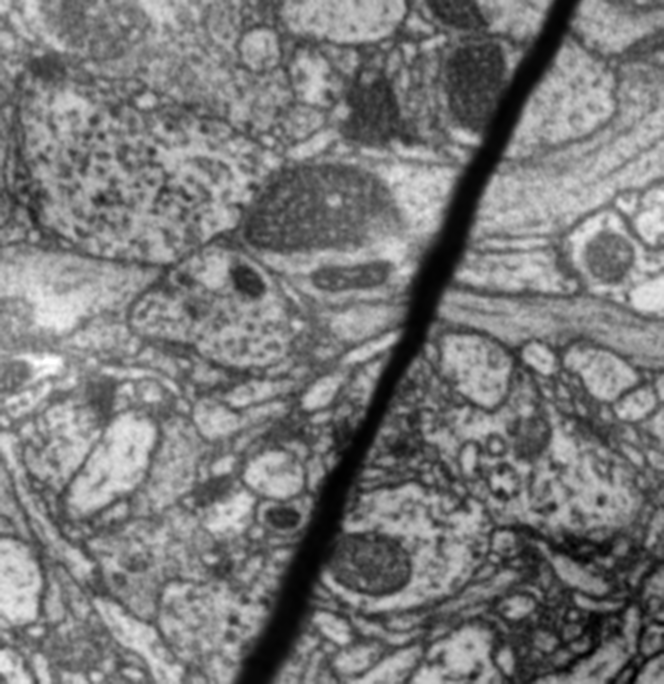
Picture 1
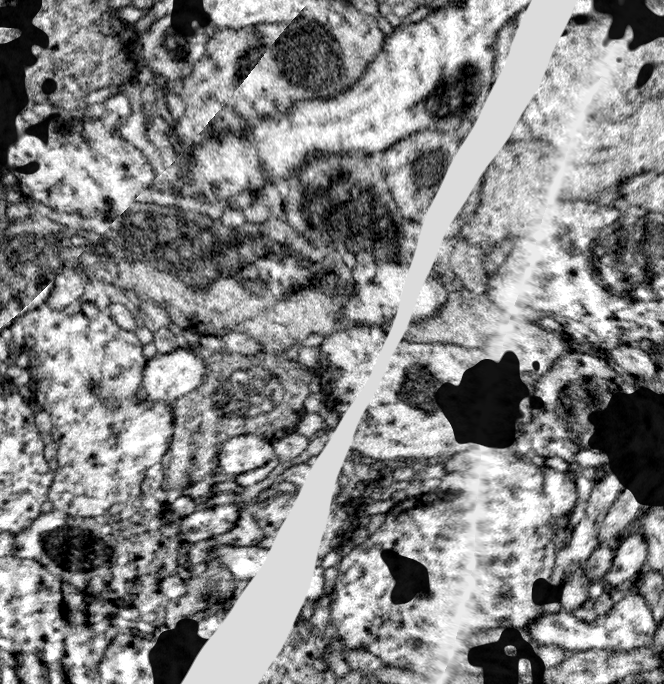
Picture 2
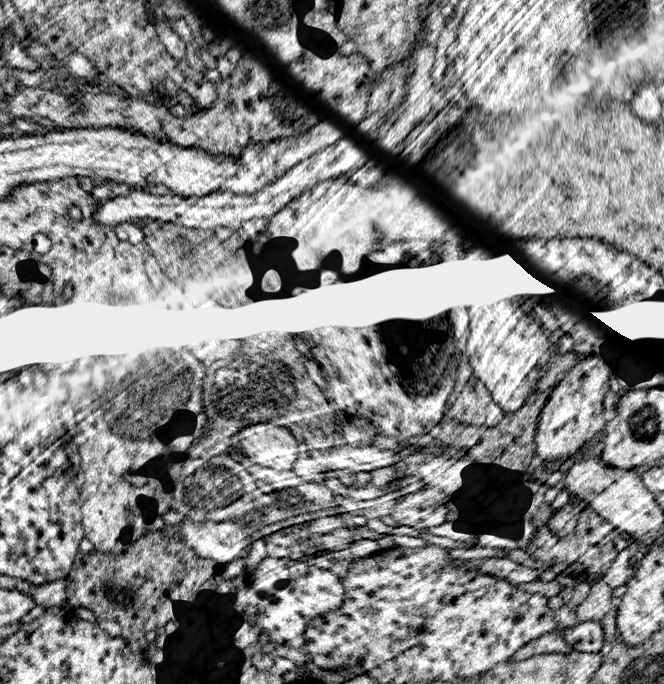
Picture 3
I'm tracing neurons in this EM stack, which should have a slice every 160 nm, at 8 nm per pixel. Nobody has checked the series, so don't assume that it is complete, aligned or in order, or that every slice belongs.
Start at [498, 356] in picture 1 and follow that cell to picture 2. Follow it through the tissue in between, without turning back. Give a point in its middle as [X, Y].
[522, 346]

